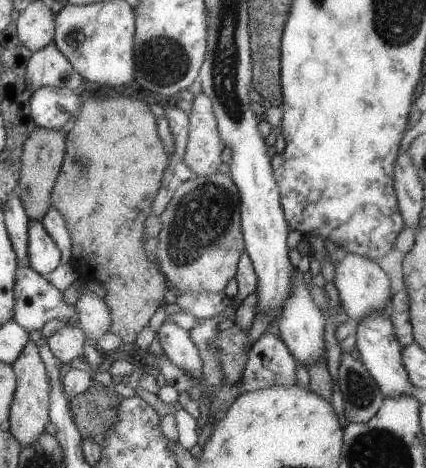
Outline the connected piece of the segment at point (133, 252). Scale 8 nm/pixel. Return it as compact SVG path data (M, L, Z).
M118 96L118 98L87 98L81 104L79 110L80 113L75 118L72 128L65 134L63 161L61 162L58 174L56 175L53 187L51 188L50 202L51 206L62 215L64 224L68 229L72 241L72 259L70 260L70 264L72 265L75 274L77 274L77 279L85 284L92 281L102 286L104 290L102 301L106 303L111 316L108 332L117 334L124 344L131 343L136 338L137 332L149 324L148 320L150 320L152 314L156 312L156 308L164 302L162 295L164 294L166 287L169 286L165 277L159 270L158 265L149 262L146 259L144 249L142 249L142 244L146 241L143 231L144 220L146 220L146 216L150 214L152 198L156 196L156 192L158 192L158 188L160 188L160 178L162 178L162 173L169 164L169 158L163 148L163 142L160 142L160 137L157 133L156 118L150 114L148 104L144 104L144 102L140 102L140 100L134 100L134 98L126 98L126 96Z

